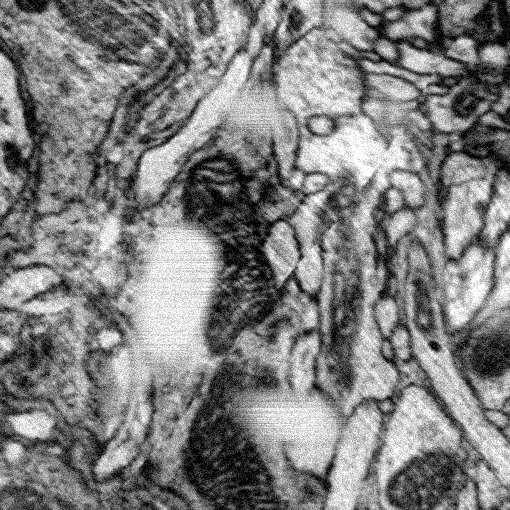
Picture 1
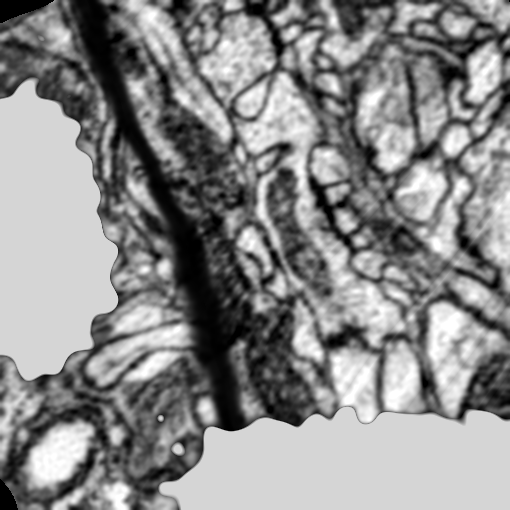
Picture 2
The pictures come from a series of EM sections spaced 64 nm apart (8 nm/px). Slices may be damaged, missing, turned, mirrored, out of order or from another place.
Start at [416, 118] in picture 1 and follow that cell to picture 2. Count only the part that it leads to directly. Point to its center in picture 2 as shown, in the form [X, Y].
[329, 84]

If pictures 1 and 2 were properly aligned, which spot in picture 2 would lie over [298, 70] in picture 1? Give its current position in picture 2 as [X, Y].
[212, 61]

